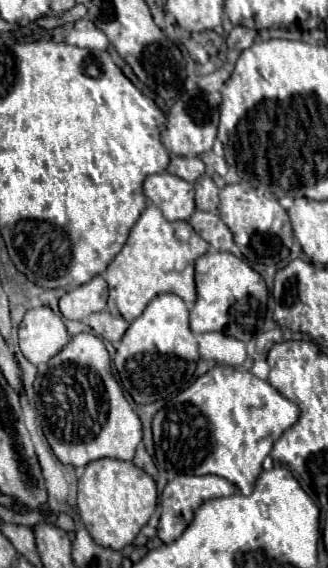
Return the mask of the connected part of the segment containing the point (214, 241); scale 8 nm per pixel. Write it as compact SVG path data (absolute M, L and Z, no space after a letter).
M195 211L189 219L191 227L217 251L229 251L233 247L233 235L217 213Z

